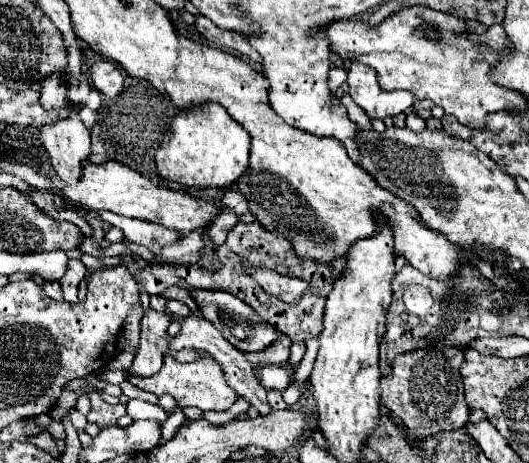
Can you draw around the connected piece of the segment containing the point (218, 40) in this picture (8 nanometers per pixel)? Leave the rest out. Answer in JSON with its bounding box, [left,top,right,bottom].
[196,17,260,63]

